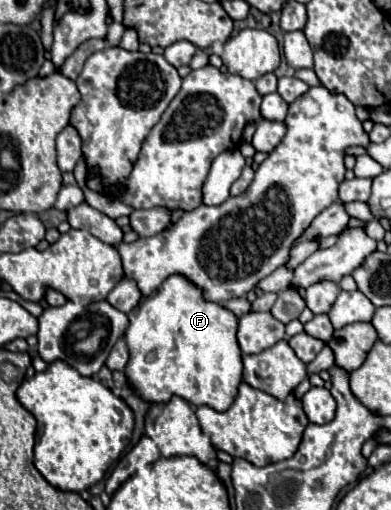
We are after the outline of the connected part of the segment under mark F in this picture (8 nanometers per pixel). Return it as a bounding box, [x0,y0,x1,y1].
[126,275,242,411]

